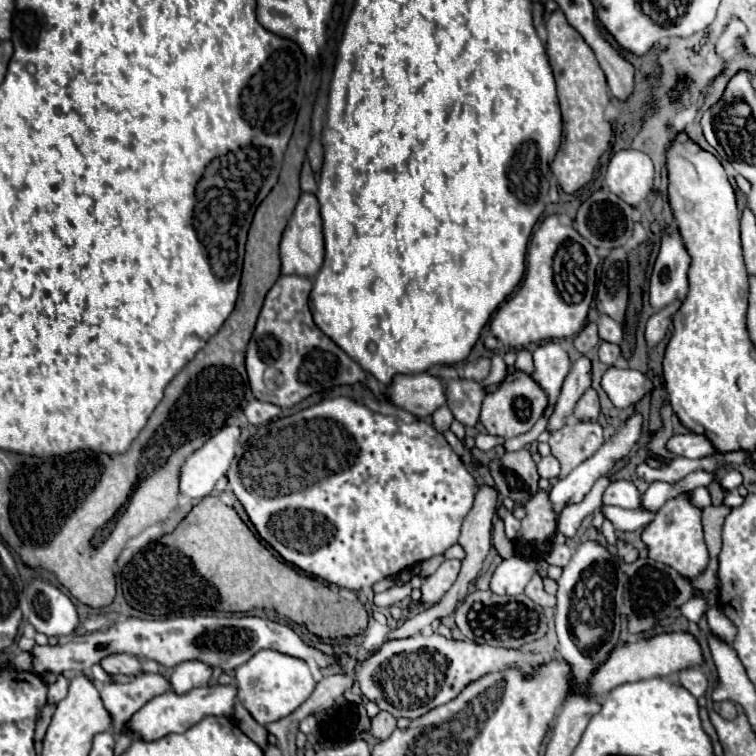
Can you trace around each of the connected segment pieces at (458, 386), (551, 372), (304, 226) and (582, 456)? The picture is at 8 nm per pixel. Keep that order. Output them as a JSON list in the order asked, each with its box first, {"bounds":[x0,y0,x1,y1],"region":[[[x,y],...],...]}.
[{"bounds":[447,380,483,426],"region":[[[449,380],[447,388],[447,406],[451,408],[455,420],[463,426],[475,426],[479,422],[481,402],[483,402],[483,386],[473,380]]]},{"bounds":[533,342,571,404],"region":[[[547,342],[533,352],[533,362],[535,362],[533,372],[535,382],[545,390],[548,404],[555,404],[561,384],[571,368],[567,352],[561,348],[559,342]]]},{"bounds":[281,192,325,280],"region":[[[303,192],[281,240],[281,272],[283,274],[299,274],[313,280],[323,264],[325,244],[323,244],[323,220],[319,214],[319,202],[315,194]]]},{"bounds":[549,420,603,478],"region":[[[575,420],[553,432],[549,446],[551,454],[561,462],[561,478],[593,456],[603,442],[603,426],[597,420]]]}]

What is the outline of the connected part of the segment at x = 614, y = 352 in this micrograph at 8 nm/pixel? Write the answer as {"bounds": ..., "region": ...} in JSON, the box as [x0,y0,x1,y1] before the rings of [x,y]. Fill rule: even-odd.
{"bounds":[599,342,621,366],"region":[[[601,342],[601,348],[599,348],[599,360],[607,366],[613,366],[621,356],[621,350],[619,346],[615,344],[609,344],[609,342]]]}

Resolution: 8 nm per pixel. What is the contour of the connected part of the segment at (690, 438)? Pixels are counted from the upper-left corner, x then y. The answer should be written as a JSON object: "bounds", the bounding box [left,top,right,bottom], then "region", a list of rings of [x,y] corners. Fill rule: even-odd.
{"bounds":[667,432,717,458],"region":[[[697,432],[671,436],[669,442],[667,442],[667,448],[673,454],[685,456],[685,458],[703,458],[703,456],[711,456],[711,454],[717,452],[713,448],[711,440],[705,434],[697,434]]]}

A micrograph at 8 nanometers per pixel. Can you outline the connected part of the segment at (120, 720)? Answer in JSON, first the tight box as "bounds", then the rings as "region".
{"bounds":[97,672,169,734],"region":[[[145,672],[141,676],[131,678],[127,684],[97,684],[105,708],[113,718],[113,734],[123,730],[123,724],[151,698],[169,690],[169,682],[159,676]]]}

